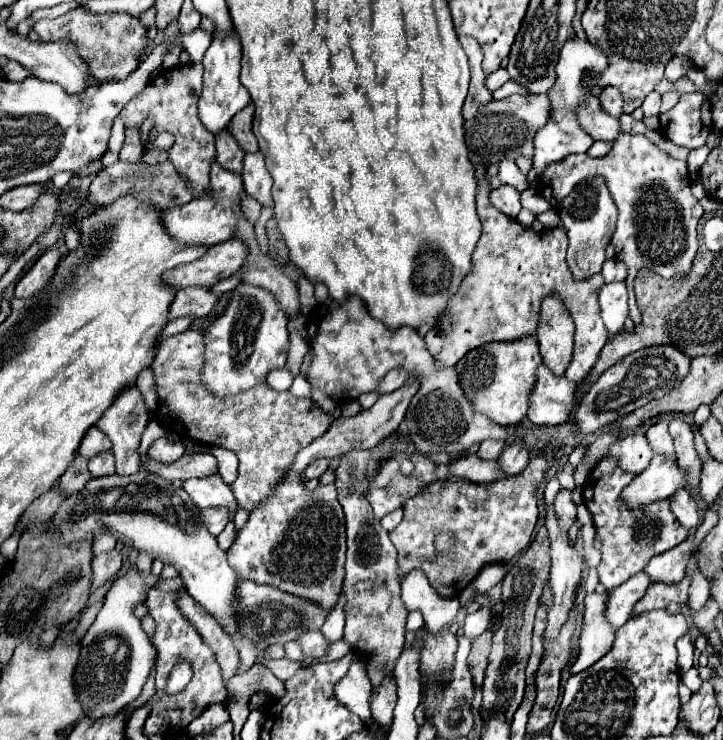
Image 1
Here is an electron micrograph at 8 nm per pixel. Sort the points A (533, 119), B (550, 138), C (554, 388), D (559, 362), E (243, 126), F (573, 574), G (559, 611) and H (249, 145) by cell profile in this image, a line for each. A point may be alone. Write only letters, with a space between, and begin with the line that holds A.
A
B
C
D
E H
F G

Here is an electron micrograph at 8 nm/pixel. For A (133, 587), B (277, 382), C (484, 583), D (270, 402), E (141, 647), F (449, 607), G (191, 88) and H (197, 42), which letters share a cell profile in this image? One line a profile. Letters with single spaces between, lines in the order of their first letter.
A E
B
C
D
F
G
H

